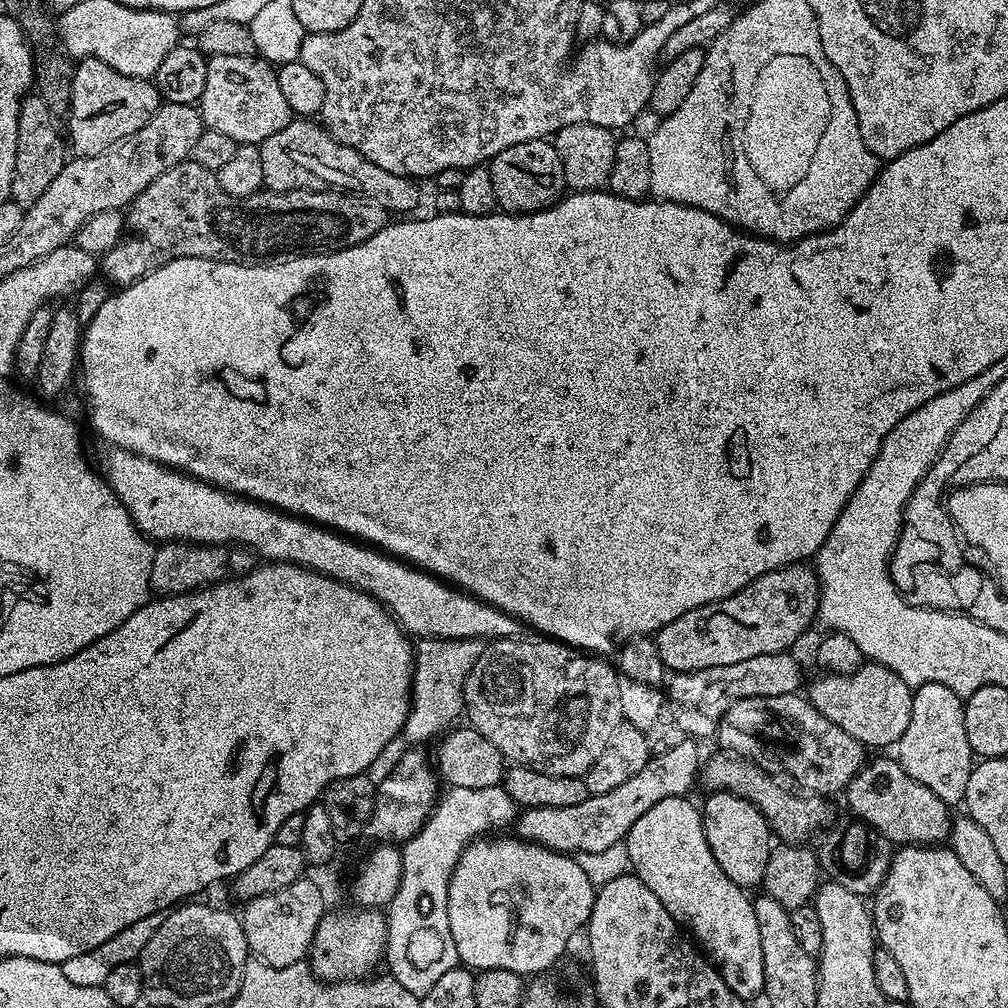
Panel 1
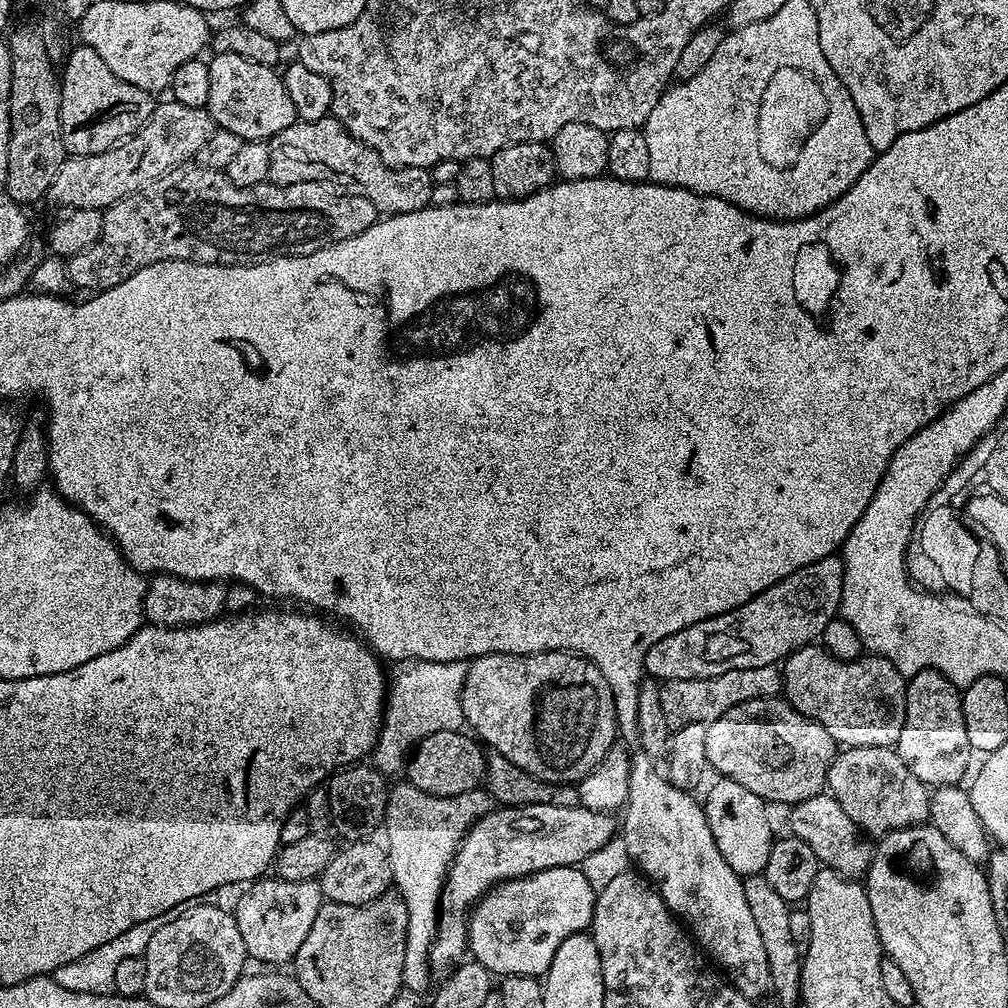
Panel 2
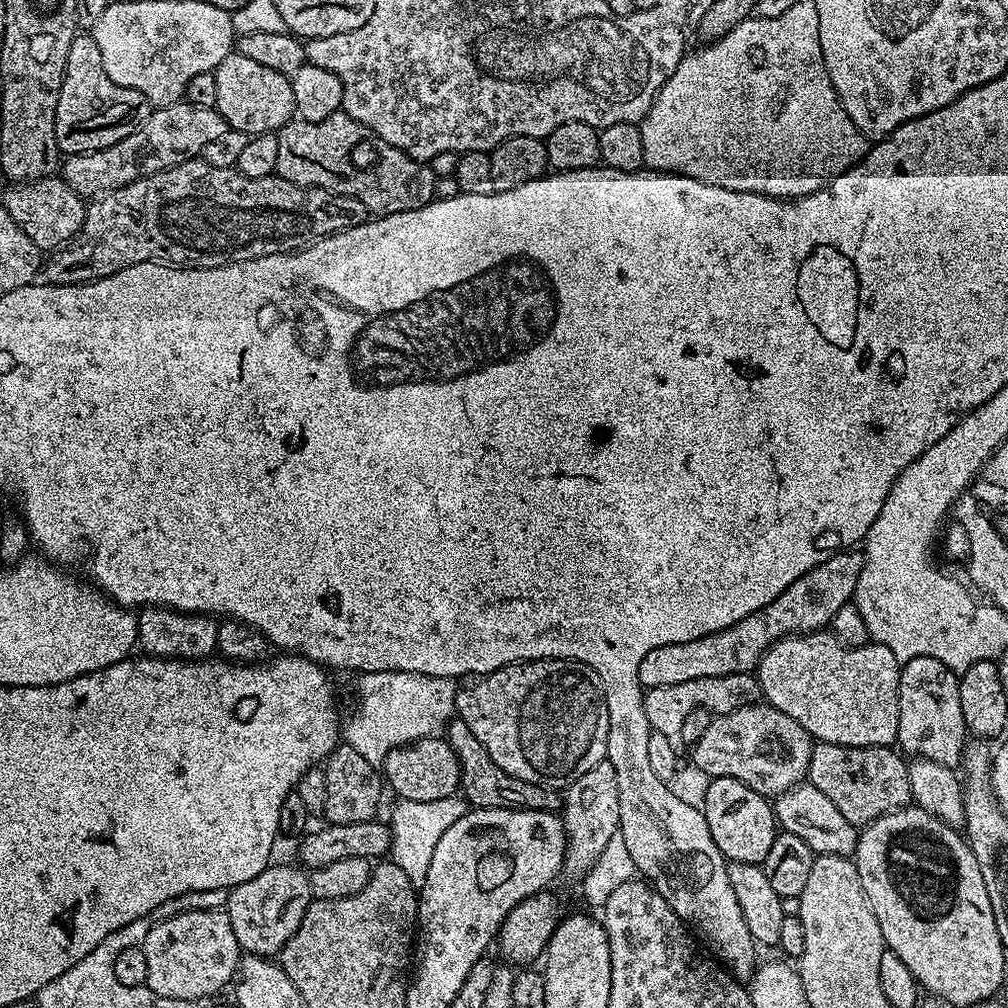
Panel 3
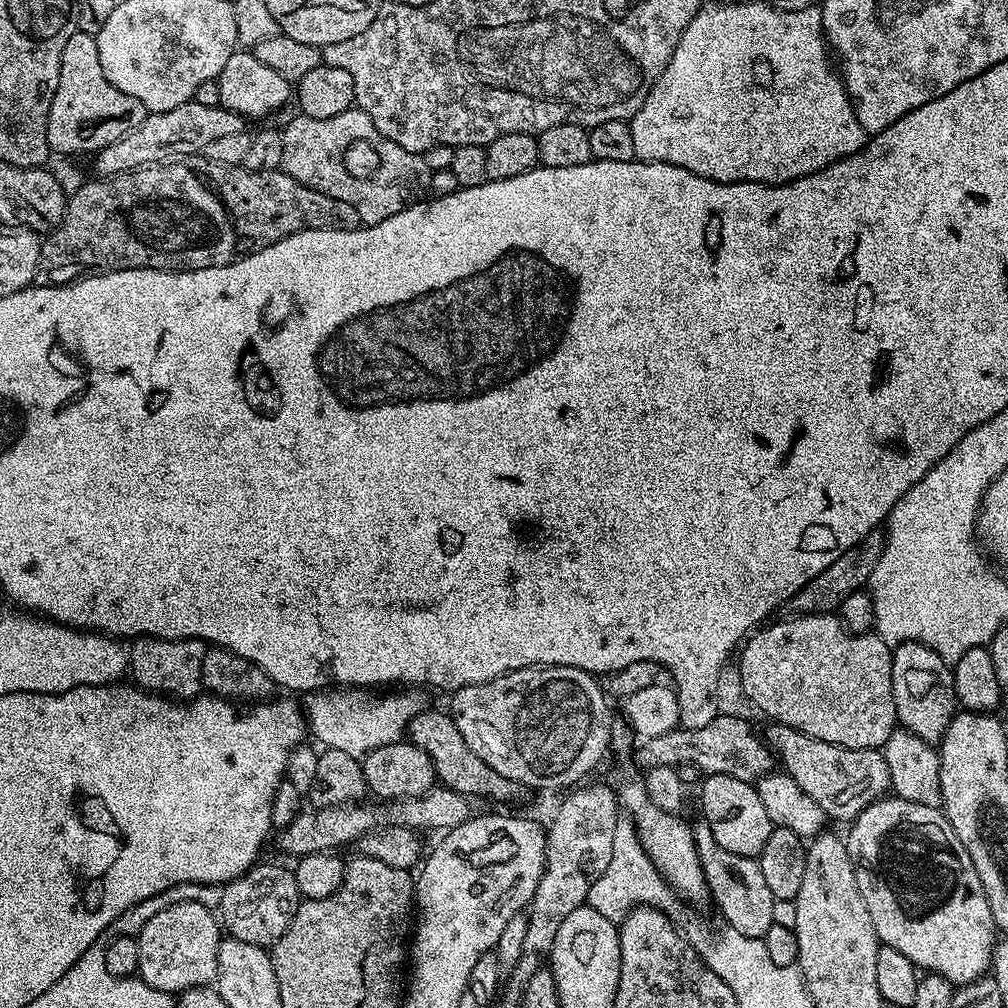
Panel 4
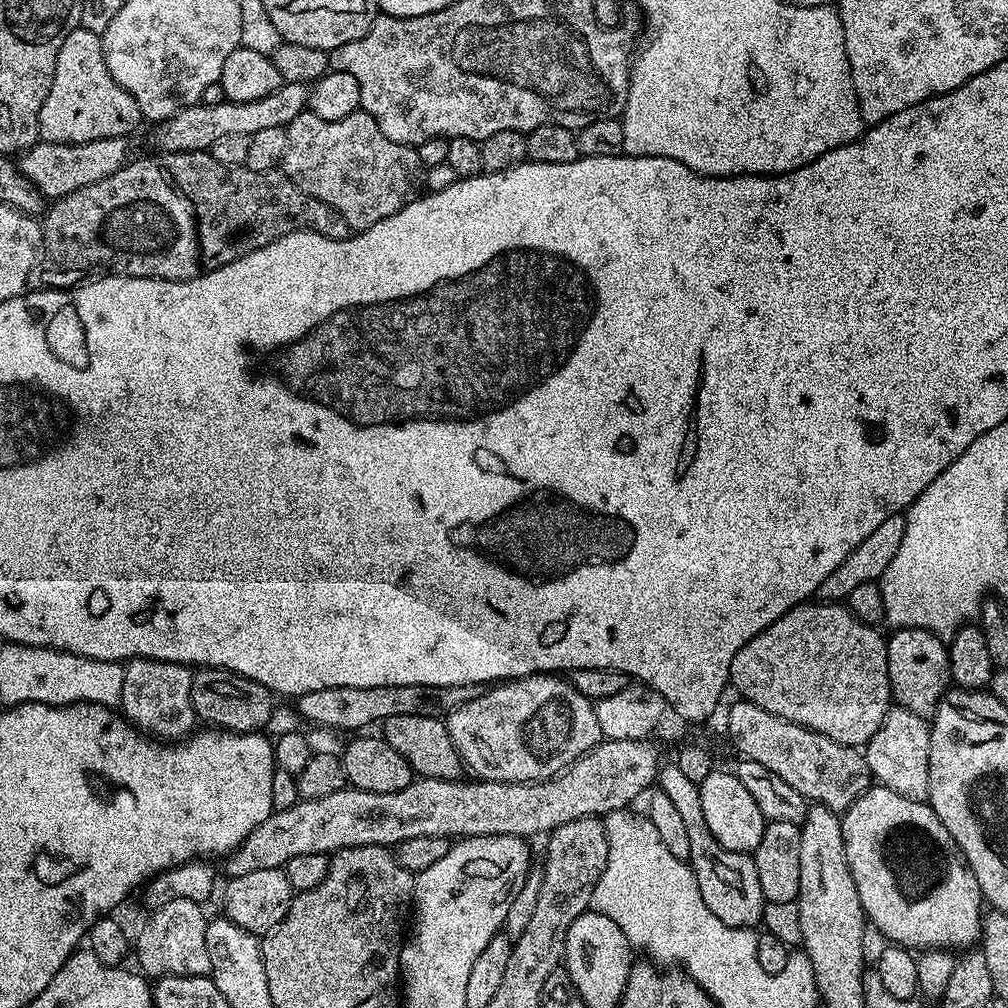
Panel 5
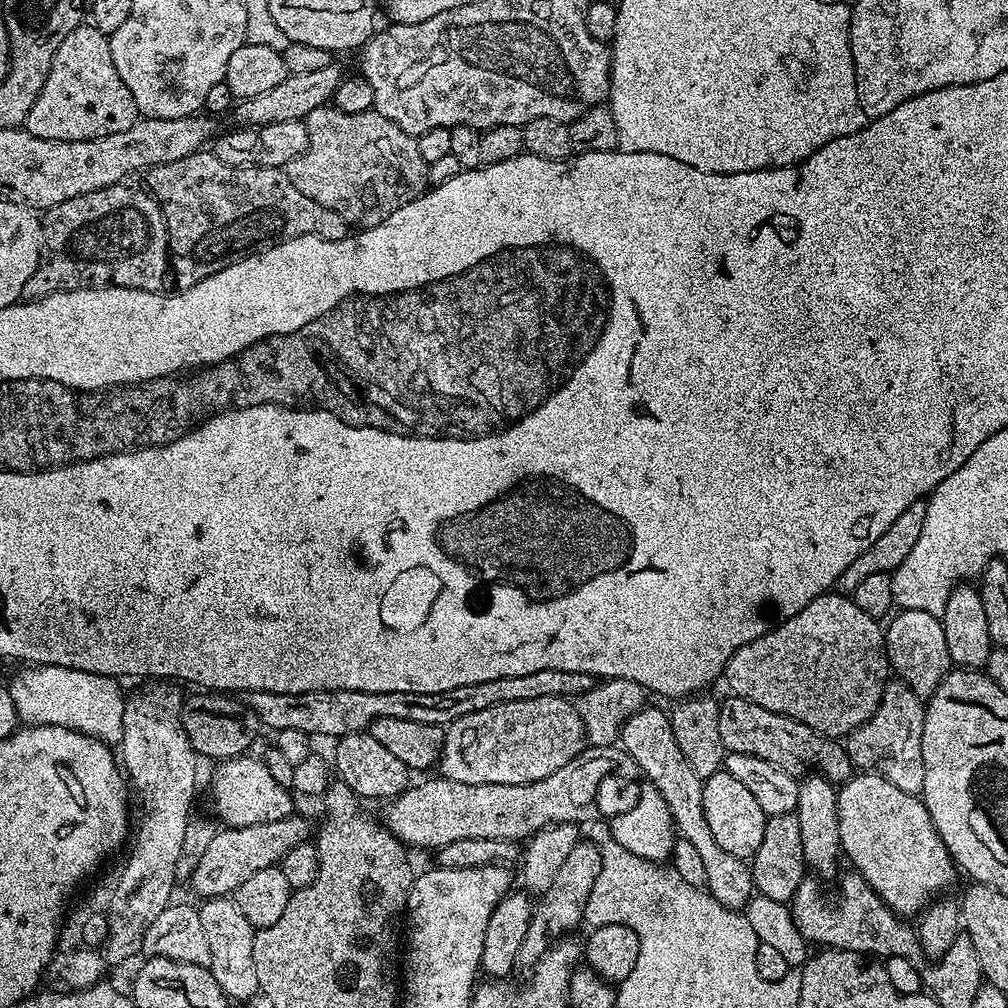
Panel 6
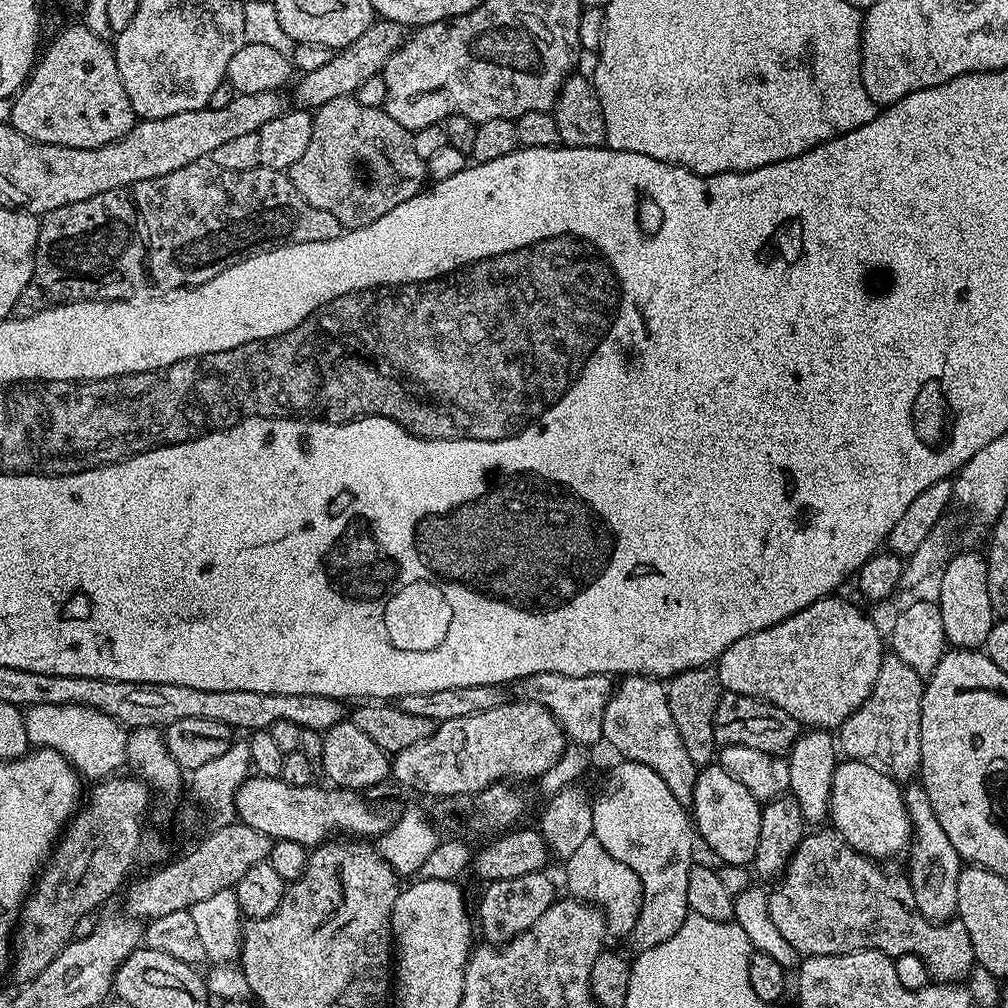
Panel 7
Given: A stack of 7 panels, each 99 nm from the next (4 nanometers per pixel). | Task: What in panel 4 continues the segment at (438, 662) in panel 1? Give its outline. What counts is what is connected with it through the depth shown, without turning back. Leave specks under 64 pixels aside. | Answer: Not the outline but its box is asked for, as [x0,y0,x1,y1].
[303,686,422,758]

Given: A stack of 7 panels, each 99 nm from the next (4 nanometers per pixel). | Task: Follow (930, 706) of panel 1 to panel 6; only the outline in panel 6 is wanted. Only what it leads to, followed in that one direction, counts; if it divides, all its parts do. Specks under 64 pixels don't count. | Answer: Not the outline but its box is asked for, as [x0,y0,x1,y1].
[884,608,953,696]

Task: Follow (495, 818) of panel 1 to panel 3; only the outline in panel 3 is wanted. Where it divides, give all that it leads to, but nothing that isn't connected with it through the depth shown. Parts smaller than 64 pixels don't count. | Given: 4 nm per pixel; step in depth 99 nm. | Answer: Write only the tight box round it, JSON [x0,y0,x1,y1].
[390,795,466,886]

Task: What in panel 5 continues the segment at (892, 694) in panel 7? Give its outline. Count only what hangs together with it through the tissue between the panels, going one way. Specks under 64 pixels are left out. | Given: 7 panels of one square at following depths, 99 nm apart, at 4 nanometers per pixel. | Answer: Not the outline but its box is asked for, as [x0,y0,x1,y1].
[862,706,930,801]

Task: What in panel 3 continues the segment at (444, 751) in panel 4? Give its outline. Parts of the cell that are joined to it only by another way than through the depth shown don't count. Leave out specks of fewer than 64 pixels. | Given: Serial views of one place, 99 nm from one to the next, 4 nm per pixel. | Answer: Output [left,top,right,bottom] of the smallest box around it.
[446,718,562,813]

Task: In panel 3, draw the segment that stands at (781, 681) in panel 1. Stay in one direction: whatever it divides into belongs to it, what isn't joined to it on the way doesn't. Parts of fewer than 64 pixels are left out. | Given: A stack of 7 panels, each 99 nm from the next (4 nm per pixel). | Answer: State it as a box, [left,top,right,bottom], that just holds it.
[644,672,761,738]

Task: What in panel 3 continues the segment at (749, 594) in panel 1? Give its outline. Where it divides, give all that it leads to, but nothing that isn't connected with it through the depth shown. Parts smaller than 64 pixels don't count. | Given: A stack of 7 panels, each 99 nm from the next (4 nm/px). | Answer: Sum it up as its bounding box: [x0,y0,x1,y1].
[638,551,863,690]

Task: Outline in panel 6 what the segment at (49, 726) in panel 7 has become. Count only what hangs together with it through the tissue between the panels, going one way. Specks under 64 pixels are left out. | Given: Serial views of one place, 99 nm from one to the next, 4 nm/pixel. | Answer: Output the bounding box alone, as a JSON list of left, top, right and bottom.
[6,664,126,746]

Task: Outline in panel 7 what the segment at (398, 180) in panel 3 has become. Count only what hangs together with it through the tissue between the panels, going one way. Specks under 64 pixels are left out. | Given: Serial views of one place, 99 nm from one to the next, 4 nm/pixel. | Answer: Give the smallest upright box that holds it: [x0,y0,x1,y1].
[287,95,426,230]

